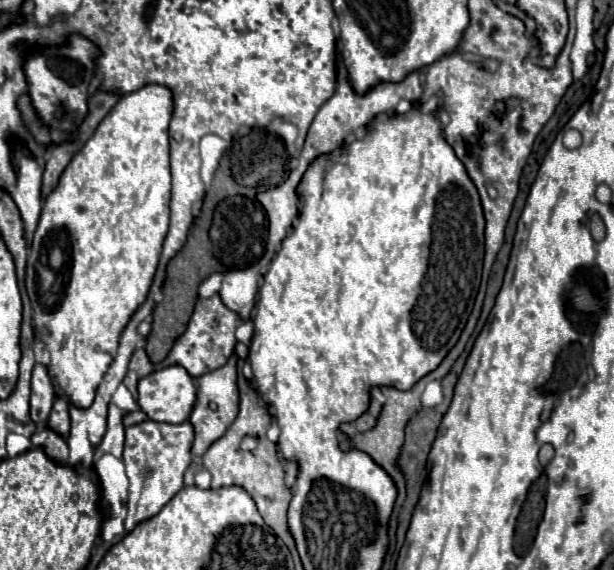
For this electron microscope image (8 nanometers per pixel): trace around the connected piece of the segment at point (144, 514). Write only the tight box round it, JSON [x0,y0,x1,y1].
[123,419,193,533]

